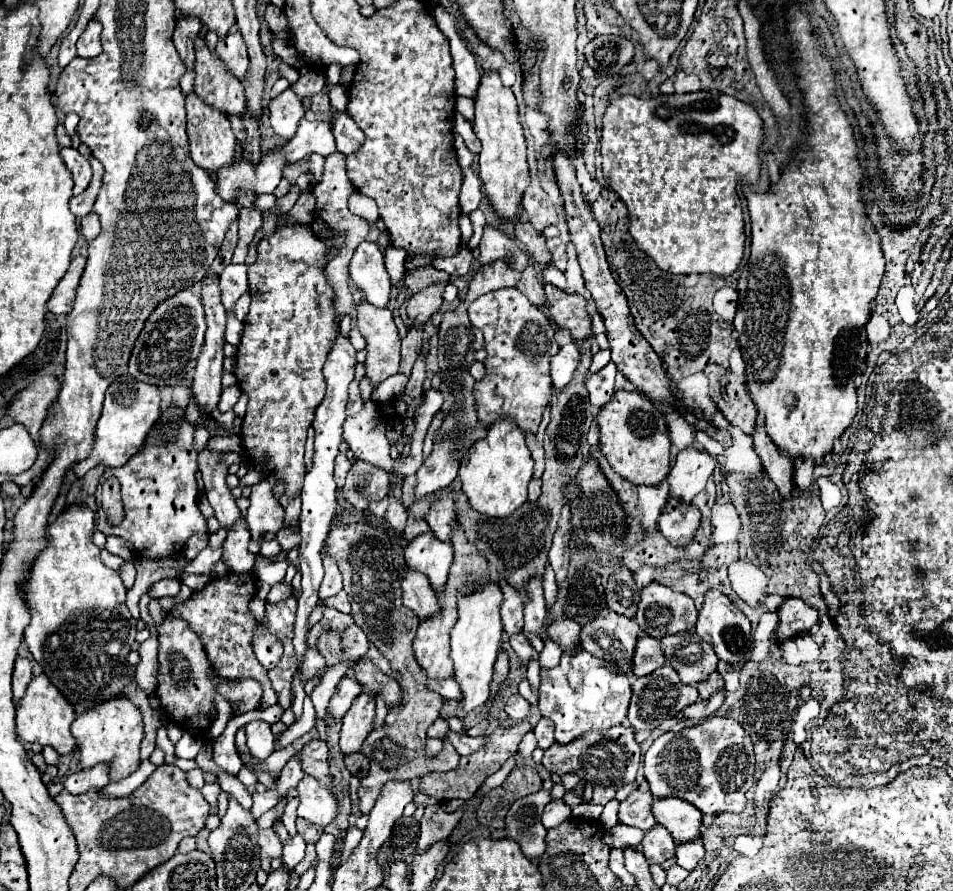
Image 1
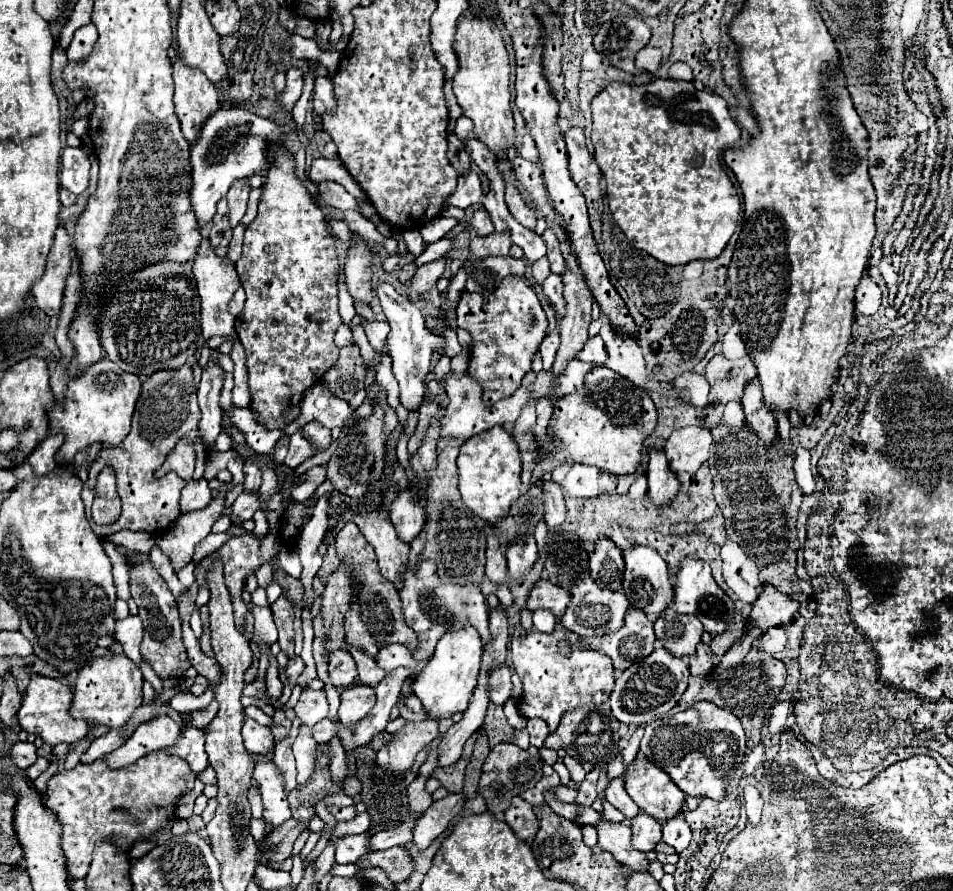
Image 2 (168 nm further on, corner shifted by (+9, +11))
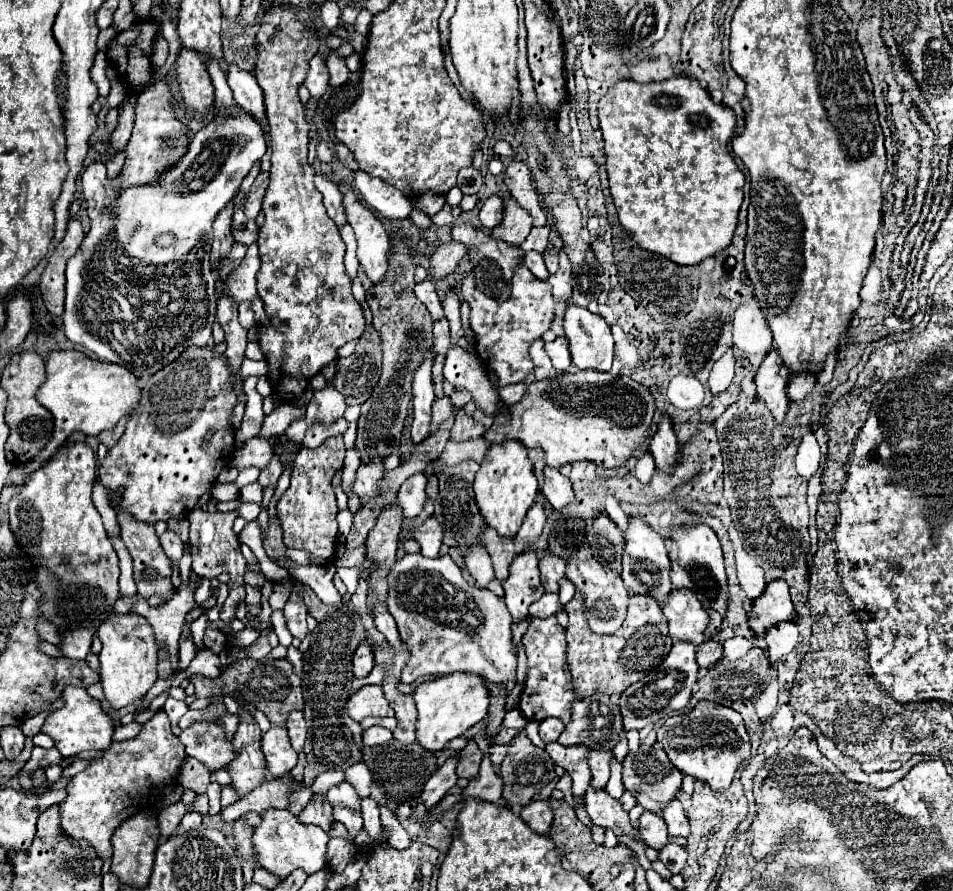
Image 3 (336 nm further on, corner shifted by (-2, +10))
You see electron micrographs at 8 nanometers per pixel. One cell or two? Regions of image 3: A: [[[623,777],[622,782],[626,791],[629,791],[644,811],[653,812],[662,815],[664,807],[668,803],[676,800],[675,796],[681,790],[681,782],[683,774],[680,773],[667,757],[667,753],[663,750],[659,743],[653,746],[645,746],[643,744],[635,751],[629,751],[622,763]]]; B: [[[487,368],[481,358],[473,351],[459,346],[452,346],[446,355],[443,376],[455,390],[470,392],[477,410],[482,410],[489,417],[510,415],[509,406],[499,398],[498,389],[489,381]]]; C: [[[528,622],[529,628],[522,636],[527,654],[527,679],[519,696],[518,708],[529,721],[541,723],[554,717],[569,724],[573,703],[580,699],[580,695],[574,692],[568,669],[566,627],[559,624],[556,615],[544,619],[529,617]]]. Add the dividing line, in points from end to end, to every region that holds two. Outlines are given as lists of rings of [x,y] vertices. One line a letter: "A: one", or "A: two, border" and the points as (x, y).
A: one
B: one
C: one

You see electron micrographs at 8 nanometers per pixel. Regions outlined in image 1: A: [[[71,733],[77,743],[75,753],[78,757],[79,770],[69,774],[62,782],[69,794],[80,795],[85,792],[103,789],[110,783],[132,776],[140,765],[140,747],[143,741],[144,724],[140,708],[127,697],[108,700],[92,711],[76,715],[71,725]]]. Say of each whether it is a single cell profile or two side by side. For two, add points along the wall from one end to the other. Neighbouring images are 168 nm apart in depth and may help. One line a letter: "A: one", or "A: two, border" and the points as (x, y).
A: two, border (79, 769), (83, 770), (103, 763), (108, 769), (107, 777), (110, 782)

